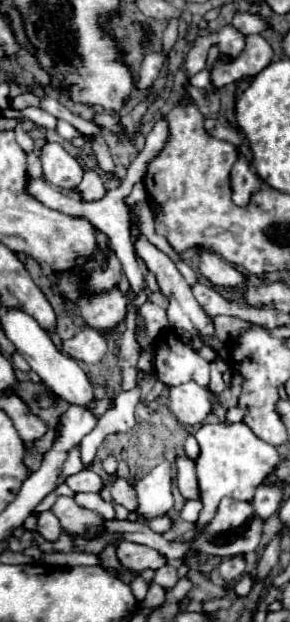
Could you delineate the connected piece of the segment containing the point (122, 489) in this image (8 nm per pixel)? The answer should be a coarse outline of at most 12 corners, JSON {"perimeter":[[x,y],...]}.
{"perimeter":[[123,478],[111,486],[111,496],[129,512],[139,506],[135,486]]}

